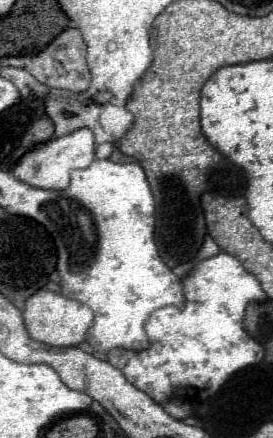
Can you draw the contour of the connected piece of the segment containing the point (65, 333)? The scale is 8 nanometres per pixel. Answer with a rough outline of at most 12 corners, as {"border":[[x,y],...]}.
{"border":[[39,289],[23,319],[35,341],[75,347],[93,323],[87,305]]}

